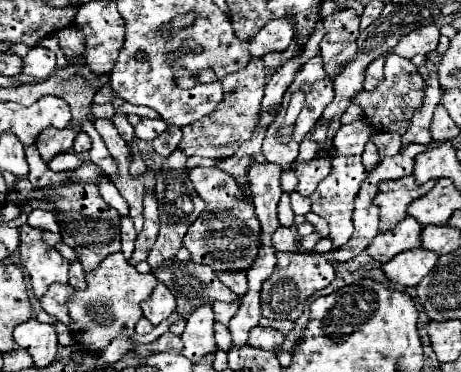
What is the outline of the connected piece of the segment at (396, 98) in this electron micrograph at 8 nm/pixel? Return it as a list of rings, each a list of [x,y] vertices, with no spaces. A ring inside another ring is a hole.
[[[388,53],[386,55],[384,81],[376,87],[376,91],[372,91],[372,93],[370,91],[360,91],[352,101],[358,103],[364,109],[364,115],[366,115],[368,123],[372,123],[378,131],[404,135],[408,131],[408,127],[410,127],[412,115],[416,111],[420,111],[420,107],[422,107],[424,89],[426,89],[426,81],[422,79],[422,75],[414,67],[414,63],[410,59]]]

